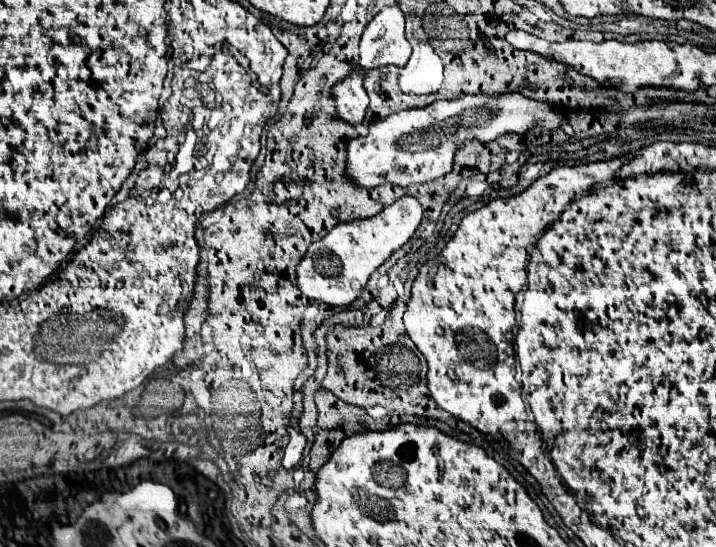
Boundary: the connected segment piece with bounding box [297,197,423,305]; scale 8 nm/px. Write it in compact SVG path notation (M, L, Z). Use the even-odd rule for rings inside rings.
M401 197L393 205L369 219L341 223L323 239L311 243L307 253L297 265L297 285L303 295L327 305L351 305L365 289L371 273L383 261L405 245L423 217L423 207L413 197Z

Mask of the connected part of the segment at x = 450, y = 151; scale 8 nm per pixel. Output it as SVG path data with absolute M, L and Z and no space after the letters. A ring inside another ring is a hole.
M467 95L453 101L435 101L423 109L407 109L401 113L387 115L383 121L371 123L359 137L347 141L347 161L345 161L345 177L363 187L373 189L383 183L393 183L401 187L409 187L413 183L427 183L447 175L453 169L455 149L461 147L465 139L481 139L481 143L489 143L503 133L525 133L531 127L541 127L545 131L553 131L563 127L565 117L549 103L533 103L533 99L525 99L523 95Z

